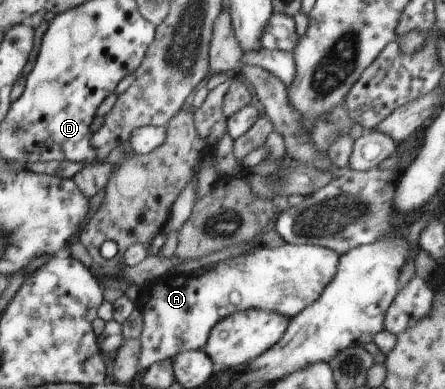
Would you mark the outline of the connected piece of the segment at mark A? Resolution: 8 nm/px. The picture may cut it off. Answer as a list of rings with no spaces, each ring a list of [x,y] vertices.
[[[286,243],[280,248],[260,247],[250,254],[236,256],[216,265],[216,268],[196,276],[195,274],[165,274],[150,279],[140,288],[136,307],[143,314],[143,330],[139,337],[141,350],[138,371],[146,371],[158,362],[174,359],[188,350],[201,350],[209,340],[213,327],[229,315],[247,309],[263,309],[279,313],[289,320],[304,308],[311,306],[330,284],[339,266],[341,256],[334,250],[317,245],[294,245]]]

